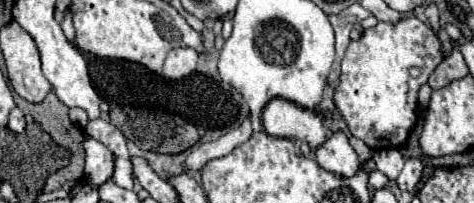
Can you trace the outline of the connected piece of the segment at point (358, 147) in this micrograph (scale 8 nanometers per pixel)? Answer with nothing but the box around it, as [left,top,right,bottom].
[349,137,371,163]

